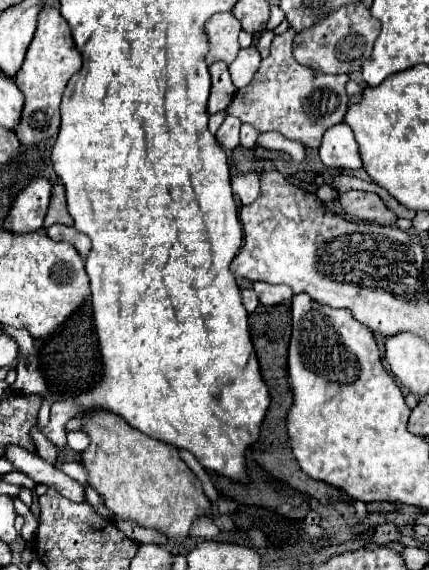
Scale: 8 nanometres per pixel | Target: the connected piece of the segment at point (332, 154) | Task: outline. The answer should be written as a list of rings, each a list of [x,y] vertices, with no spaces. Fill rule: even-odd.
[[[346,123],[334,125],[330,127],[330,131],[326,131],[320,145],[320,159],[328,167],[342,167],[342,169],[362,167],[358,143]]]

